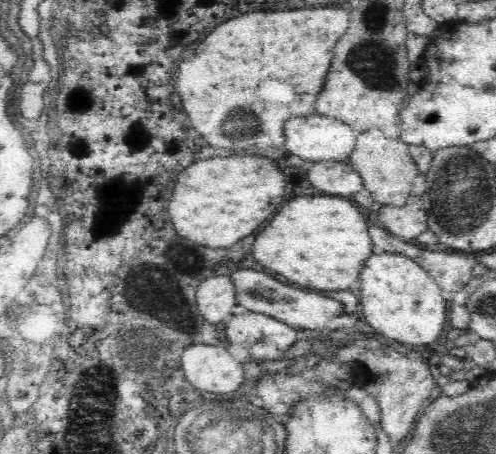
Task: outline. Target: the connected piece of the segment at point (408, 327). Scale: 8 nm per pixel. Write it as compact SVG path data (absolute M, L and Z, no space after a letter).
M373 253L362 265L359 281L359 301L363 307L361 313L366 318L367 325L375 329L379 335L407 345L427 345L428 347L432 346L431 343L438 337L444 338L443 329L447 321L450 321L445 302L447 296L429 275L429 272L413 259L395 253L381 253L381 255Z

